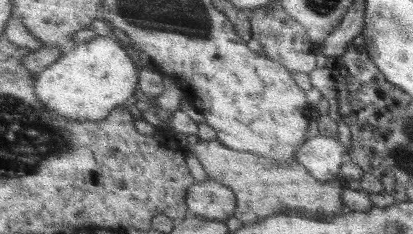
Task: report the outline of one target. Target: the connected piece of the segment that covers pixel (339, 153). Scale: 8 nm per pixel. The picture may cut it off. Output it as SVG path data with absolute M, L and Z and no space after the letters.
M318 134L295 151L295 161L301 163L317 180L341 179L340 165L348 149L338 138Z

